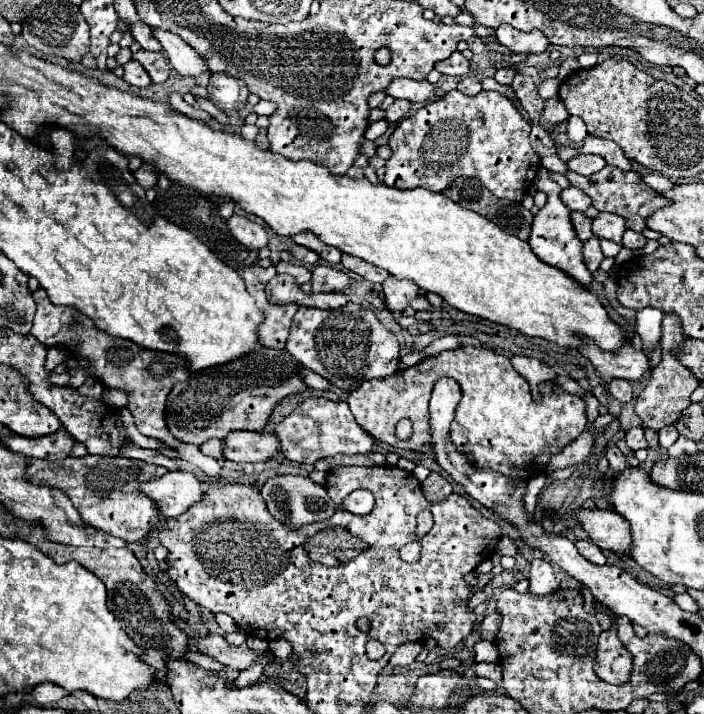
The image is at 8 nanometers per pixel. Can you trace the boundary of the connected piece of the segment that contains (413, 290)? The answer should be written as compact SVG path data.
M390 275L382 283L382 291L386 297L388 311L392 313L394 319L398 319L398 317L402 317L402 311L410 305L410 301L418 295L420 287L410 279L398 279L398 277Z

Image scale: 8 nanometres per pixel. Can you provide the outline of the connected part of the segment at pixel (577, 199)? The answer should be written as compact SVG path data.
M566 187L562 189L562 201L570 211L586 211L590 207L590 197L586 197L586 193L582 193L576 187Z

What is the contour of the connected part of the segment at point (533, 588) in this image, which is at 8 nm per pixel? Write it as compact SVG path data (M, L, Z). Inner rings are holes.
M534 559L530 569L530 593L534 595L550 595L558 589L558 581L554 577L552 565L546 559Z

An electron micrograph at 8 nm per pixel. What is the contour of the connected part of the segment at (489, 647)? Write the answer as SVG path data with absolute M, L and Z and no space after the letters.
M478 641L478 643L474 645L474 651L476 651L476 661L496 663L496 661L500 659L494 641Z

